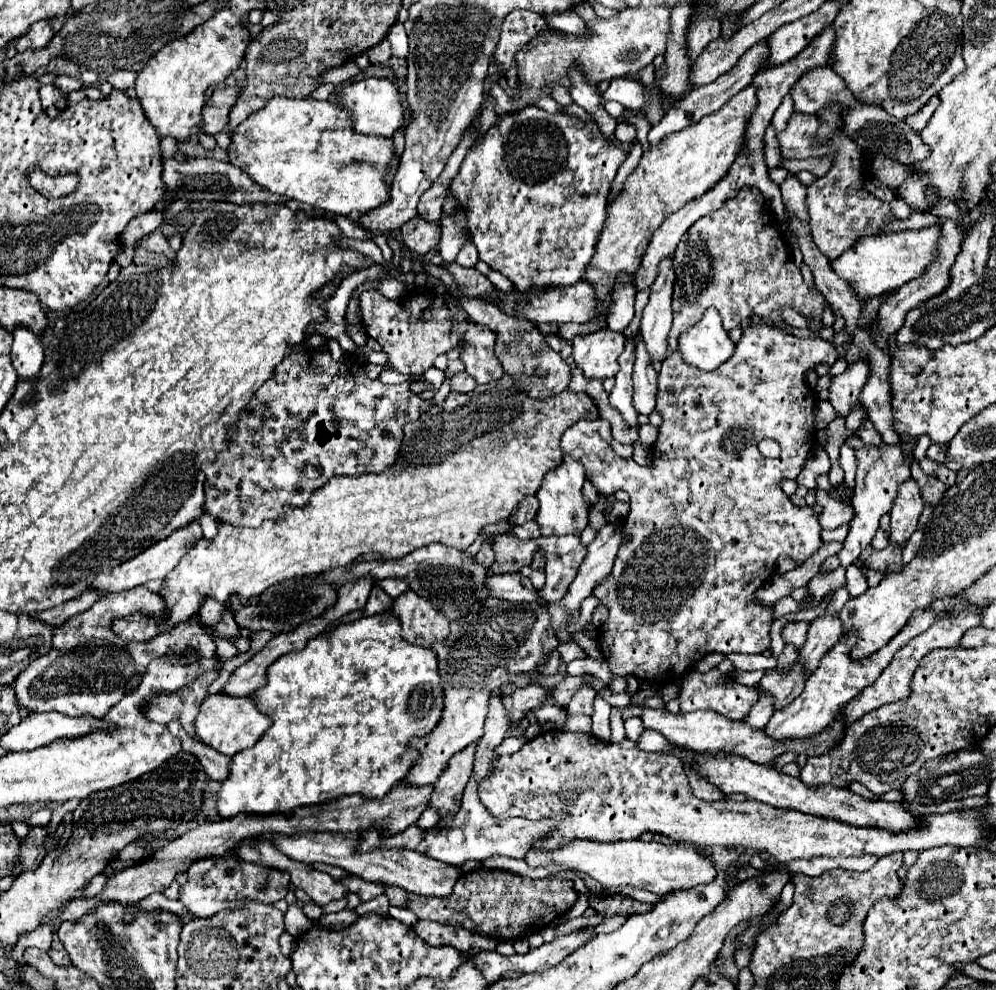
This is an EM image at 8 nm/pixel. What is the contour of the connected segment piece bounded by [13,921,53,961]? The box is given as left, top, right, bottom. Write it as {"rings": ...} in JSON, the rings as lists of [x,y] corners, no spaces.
{"rings":[[[43,921],[43,925],[39,925],[39,929],[19,937],[19,945],[13,947],[13,959],[19,961],[19,957],[23,955],[23,949],[27,949],[27,947],[39,947],[43,951],[49,951],[51,939],[53,939],[53,929],[49,927],[47,921]]]}

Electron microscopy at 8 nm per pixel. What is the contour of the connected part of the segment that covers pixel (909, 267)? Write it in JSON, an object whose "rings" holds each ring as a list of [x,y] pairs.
{"rings":[[[941,225],[925,227],[919,231],[899,231],[879,237],[863,237],[863,241],[857,241],[839,257],[839,261],[835,261],[833,269],[839,277],[853,283],[853,291],[859,295],[859,299],[871,299],[875,295],[895,291],[911,279],[921,277],[927,267],[939,257],[939,239]]]}

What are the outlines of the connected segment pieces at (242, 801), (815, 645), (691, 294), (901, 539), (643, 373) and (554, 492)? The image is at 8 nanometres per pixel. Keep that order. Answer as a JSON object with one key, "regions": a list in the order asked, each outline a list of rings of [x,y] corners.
{"regions":[[[[385,611],[385,613],[379,613],[379,615],[371,615],[371,617],[361,617],[357,621],[337,623],[329,631],[309,639],[309,643],[303,651],[293,651],[293,653],[279,657],[267,669],[267,685],[263,689],[255,691],[255,701],[257,701],[259,711],[263,711],[265,715],[269,715],[273,719],[273,725],[267,729],[267,733],[263,733],[263,737],[251,749],[245,749],[245,751],[239,751],[237,755],[233,755],[231,777],[227,781],[223,781],[221,791],[219,791],[219,801],[217,801],[217,811],[225,819],[235,817],[237,813],[261,813],[261,815],[285,813],[285,815],[289,815],[295,807],[317,805],[317,803],[325,803],[327,799],[337,799],[341,795],[353,795],[353,793],[361,793],[369,799],[383,797],[397,781],[401,781],[407,775],[411,765],[415,765],[415,761],[419,759],[419,751],[409,745],[409,739],[411,737],[423,737],[423,735],[431,733],[437,727],[437,723],[441,721],[441,715],[443,715],[443,681],[439,677],[435,651],[405,641],[401,637],[399,617]]],[[[827,611],[825,615],[811,621],[807,641],[801,647],[803,661],[807,661],[807,673],[811,673],[811,669],[817,669],[823,653],[831,649],[831,645],[835,645],[835,641],[841,635],[843,635],[843,625],[839,621],[839,615]]],[[[745,185],[721,209],[695,221],[673,255],[673,327],[669,333],[669,349],[677,349],[677,339],[695,325],[707,307],[717,307],[723,329],[739,327],[751,315],[767,317],[773,325],[783,323],[781,309],[791,307],[803,317],[821,319],[825,299],[801,277],[779,229],[779,221],[769,201],[757,187]]],[[[909,477],[903,485],[899,485],[897,499],[893,501],[893,507],[889,511],[891,515],[891,535],[889,539],[893,543],[905,545],[911,533],[917,529],[919,515],[923,511],[923,499],[921,491],[913,477]]],[[[641,335],[635,337],[635,365],[633,365],[633,383],[635,395],[633,405],[639,413],[649,415],[655,409],[655,395],[657,395],[657,371],[653,369],[651,357],[647,357],[645,345]]],[[[563,457],[561,467],[549,471],[543,479],[543,485],[539,489],[539,493],[535,495],[539,499],[539,511],[535,521],[539,523],[541,535],[581,535],[581,531],[587,527],[587,511],[589,505],[585,503],[585,499],[581,497],[581,485],[585,481],[585,473],[583,467],[573,461],[571,457]]]]}

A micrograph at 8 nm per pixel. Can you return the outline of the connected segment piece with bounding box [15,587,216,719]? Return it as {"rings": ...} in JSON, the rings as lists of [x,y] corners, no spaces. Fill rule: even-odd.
{"rings":[[[133,587],[123,593],[109,593],[101,601],[97,601],[91,609],[67,619],[63,625],[55,629],[53,649],[33,661],[19,677],[15,679],[15,693],[17,701],[29,709],[31,713],[37,711],[57,711],[71,717],[105,717],[105,713],[123,699],[123,685],[125,695],[131,693],[143,679],[147,665],[160,655],[168,654],[171,649],[199,649],[202,657],[210,658],[216,652],[216,645],[197,621],[193,623],[179,623],[171,631],[153,637],[151,641],[123,641],[113,629],[113,621],[119,617],[127,617],[133,611],[143,610],[143,615],[153,617],[155,611],[162,610],[164,603],[157,593],[147,591],[145,587]],[[135,669],[141,669],[135,673]]]}

